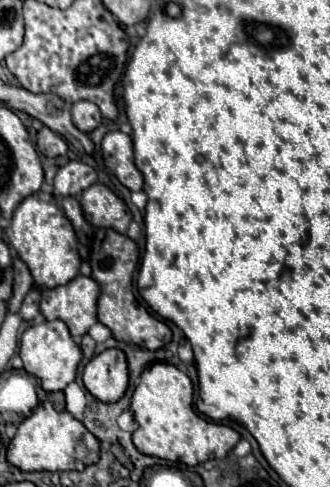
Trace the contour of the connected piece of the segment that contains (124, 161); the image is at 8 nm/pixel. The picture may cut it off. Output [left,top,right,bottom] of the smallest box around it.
[102,130,144,190]

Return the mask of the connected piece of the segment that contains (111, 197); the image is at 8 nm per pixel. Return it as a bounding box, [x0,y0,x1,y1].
[80,184,132,234]

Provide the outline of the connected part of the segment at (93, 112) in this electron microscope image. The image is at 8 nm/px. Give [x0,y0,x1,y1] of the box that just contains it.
[72,100,102,132]

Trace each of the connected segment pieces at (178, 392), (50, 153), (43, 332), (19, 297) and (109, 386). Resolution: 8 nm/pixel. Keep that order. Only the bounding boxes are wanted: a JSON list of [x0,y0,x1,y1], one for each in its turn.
[[132,362,240,466],[38,126,68,158],[20,320,82,392],[10,256,34,312],[84,348,128,402]]

